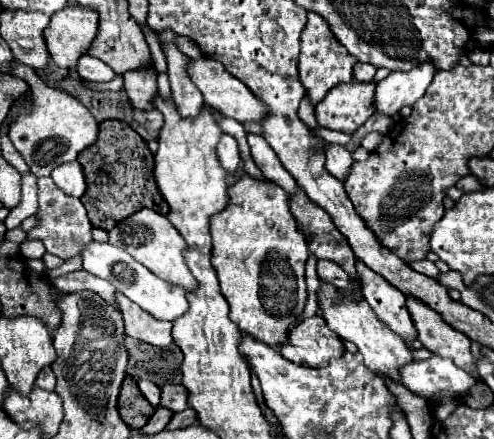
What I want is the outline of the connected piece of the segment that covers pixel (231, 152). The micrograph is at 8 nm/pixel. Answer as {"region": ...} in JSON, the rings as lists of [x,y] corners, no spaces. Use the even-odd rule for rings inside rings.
{"region":[[[223,134],[219,144],[217,144],[217,156],[223,164],[223,168],[229,172],[229,176],[233,176],[241,156],[239,156],[239,144],[231,134]]]}

